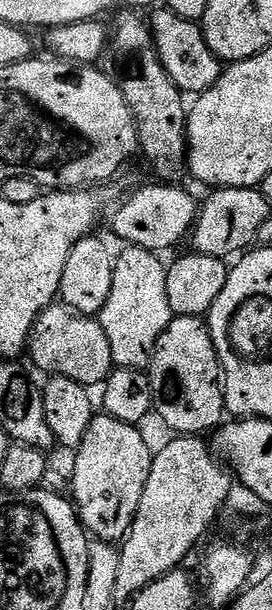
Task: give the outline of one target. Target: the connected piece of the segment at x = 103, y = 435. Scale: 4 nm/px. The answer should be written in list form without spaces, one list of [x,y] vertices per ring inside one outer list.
[[[97,414],[89,422],[89,430],[85,430],[85,438],[74,453],[70,495],[84,528],[96,541],[114,545],[126,540],[137,506],[141,506],[141,494],[145,491],[145,482],[149,482],[153,448],[139,431],[134,424]]]

